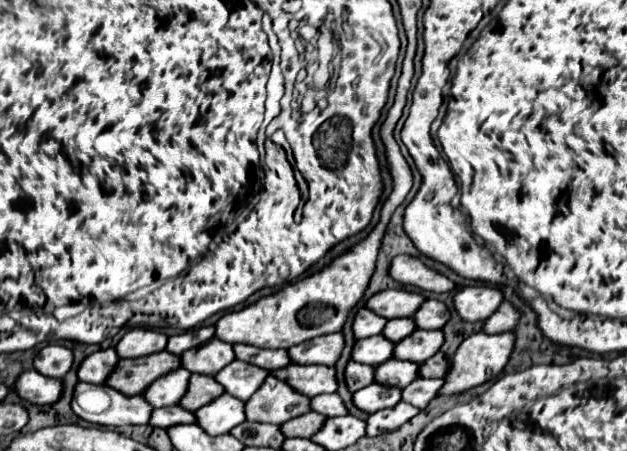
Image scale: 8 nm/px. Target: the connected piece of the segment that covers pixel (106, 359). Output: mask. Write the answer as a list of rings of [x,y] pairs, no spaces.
[[[113,348],[107,350],[99,350],[89,354],[79,370],[77,370],[77,378],[81,382],[91,382],[91,384],[103,384],[107,380],[107,376],[111,374],[111,370],[115,368],[115,364],[119,362],[119,356]]]

